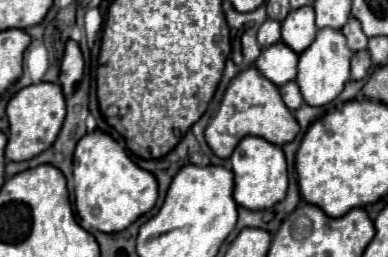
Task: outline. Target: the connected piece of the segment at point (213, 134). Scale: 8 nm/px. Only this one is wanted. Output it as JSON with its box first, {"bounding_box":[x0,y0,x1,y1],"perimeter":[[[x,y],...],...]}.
{"bounding_box":[206,67,298,159],"perimeter":[[[248,67],[230,81],[216,117],[206,127],[206,143],[210,145],[214,155],[218,155],[220,159],[228,159],[236,145],[248,135],[262,137],[272,145],[280,147],[284,143],[290,143],[298,135],[298,131],[298,121],[284,105],[278,87],[270,83],[264,75],[260,75],[256,67]]]}

